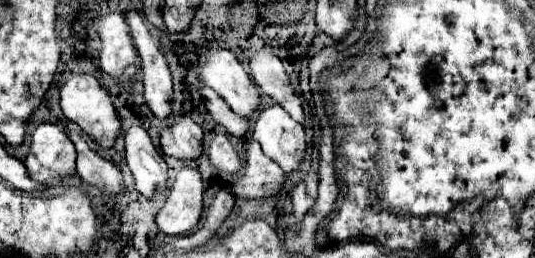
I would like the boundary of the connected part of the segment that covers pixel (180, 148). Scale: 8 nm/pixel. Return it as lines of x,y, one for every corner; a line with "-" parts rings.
179,117
175,125
163,131
161,149
165,155
183,161
199,159
203,153
203,129
191,117

